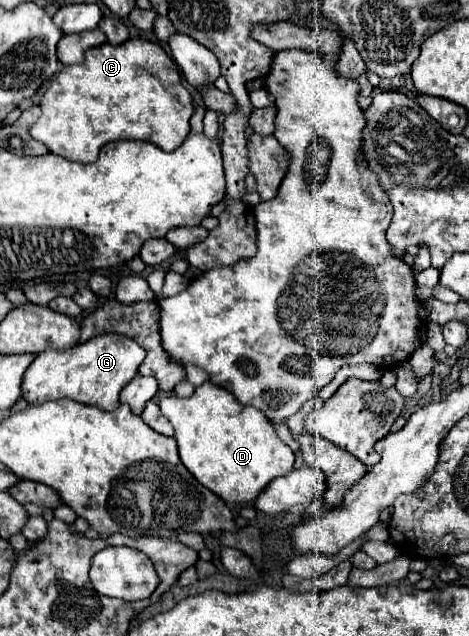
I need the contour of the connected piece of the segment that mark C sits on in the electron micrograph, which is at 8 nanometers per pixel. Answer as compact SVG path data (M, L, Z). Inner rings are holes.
M129 39L119 47L105 43L89 49L83 63L65 65L49 79L39 105L43 113L31 125L31 137L45 143L51 153L79 163L95 161L105 143L119 139L141 139L155 143L163 151L173 151L189 135L189 119L193 115L191 95L181 83L177 65L157 43L145 39Z

